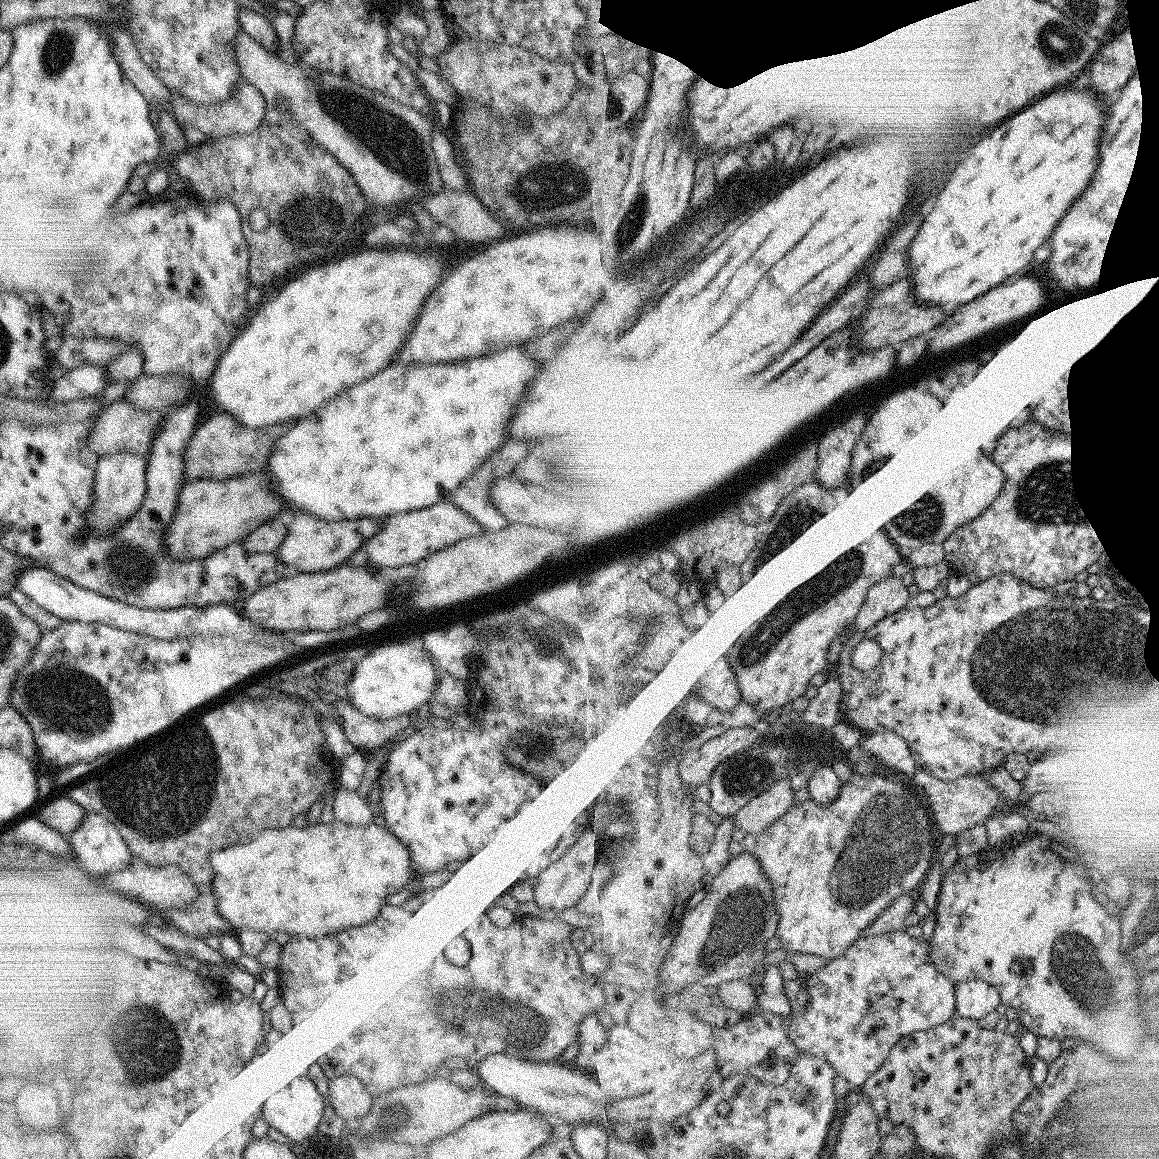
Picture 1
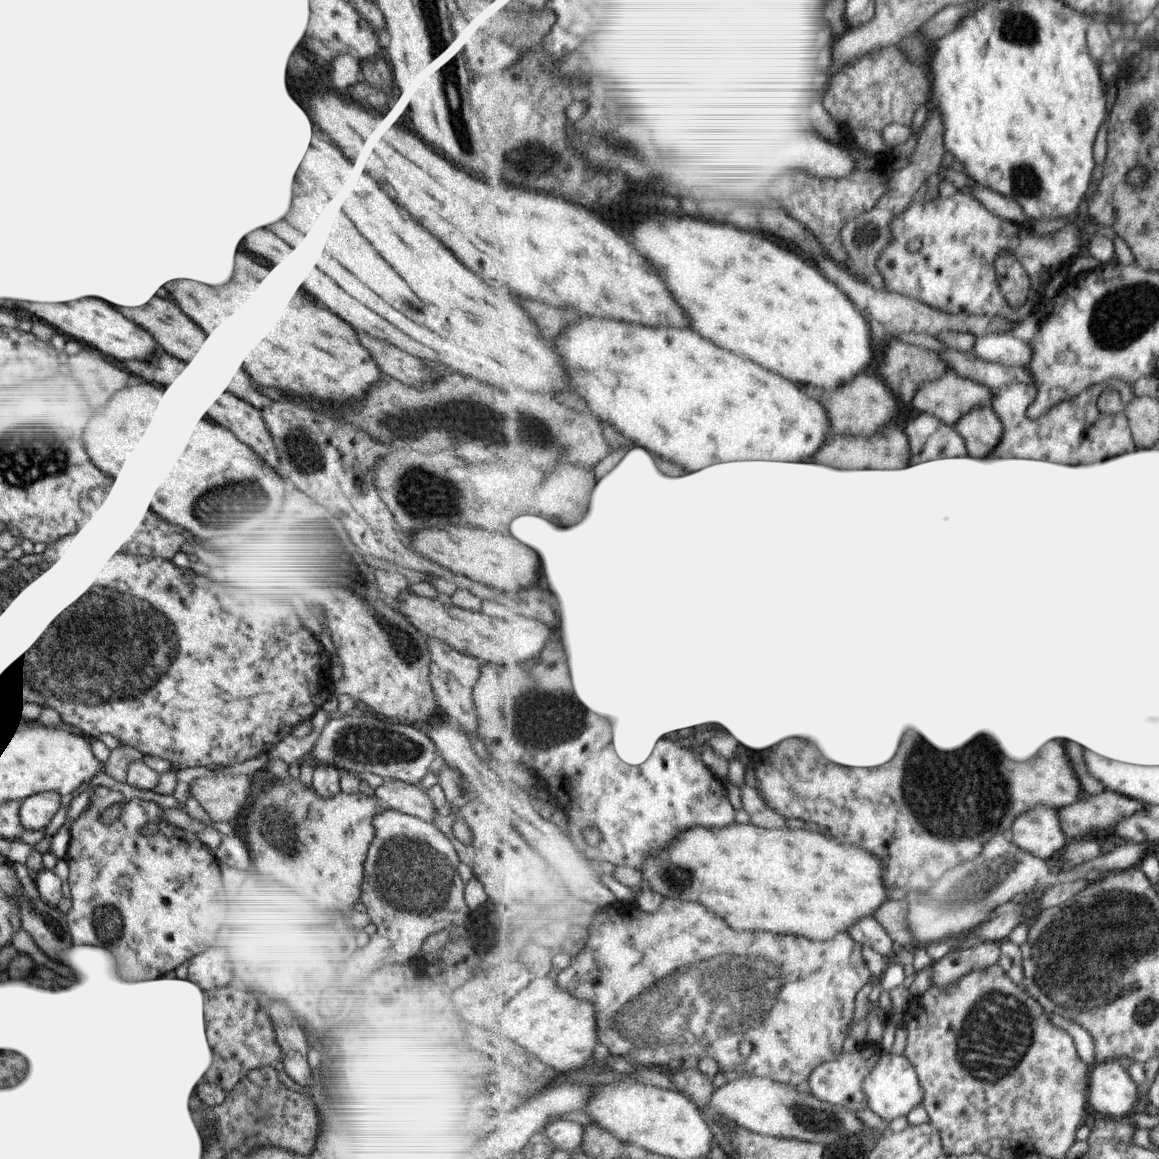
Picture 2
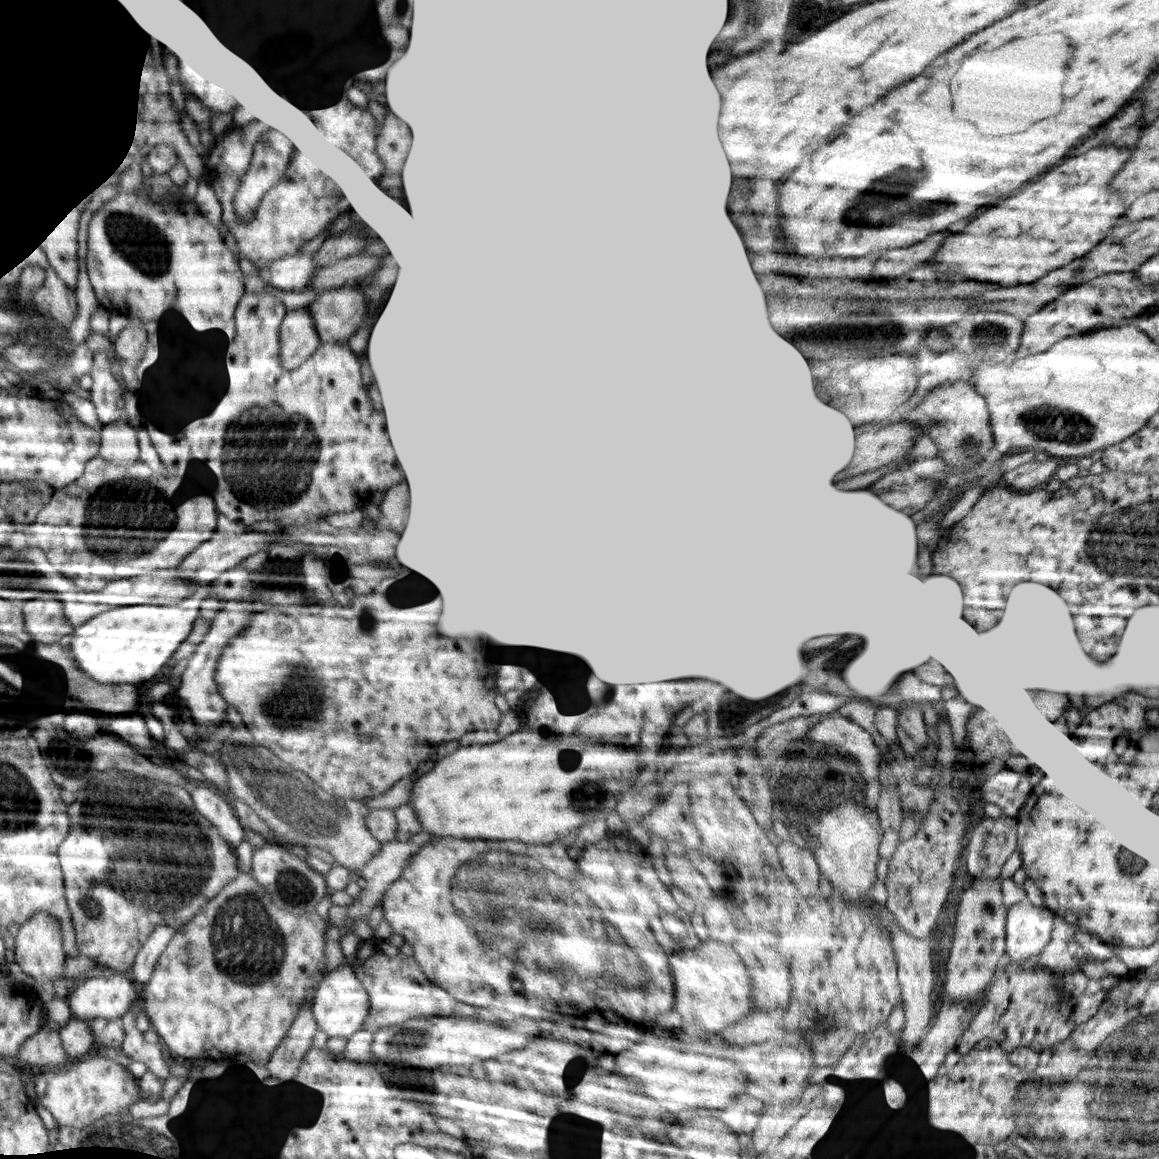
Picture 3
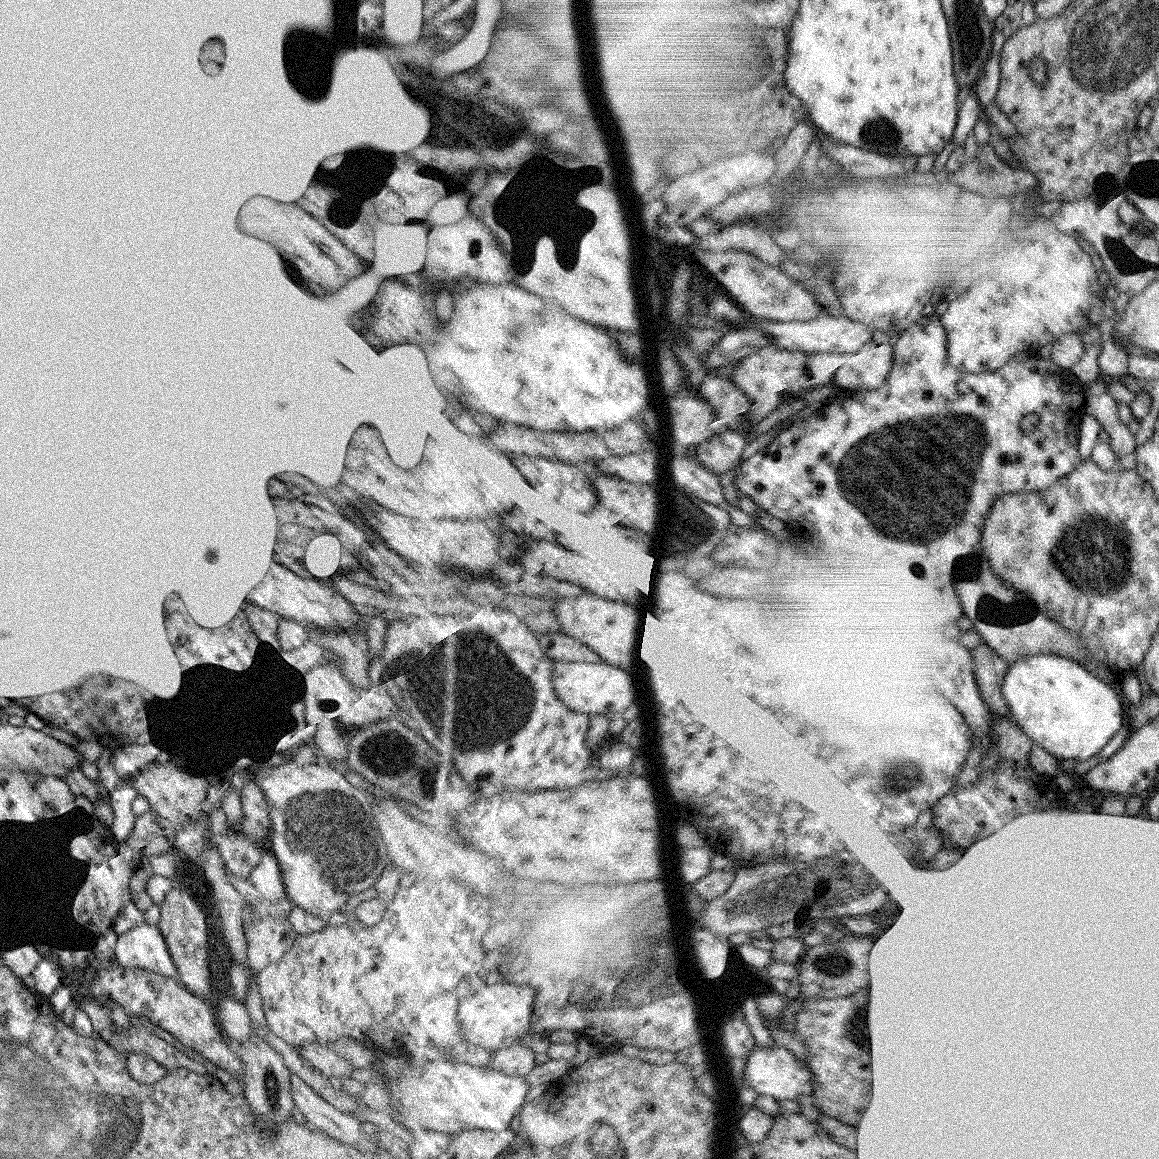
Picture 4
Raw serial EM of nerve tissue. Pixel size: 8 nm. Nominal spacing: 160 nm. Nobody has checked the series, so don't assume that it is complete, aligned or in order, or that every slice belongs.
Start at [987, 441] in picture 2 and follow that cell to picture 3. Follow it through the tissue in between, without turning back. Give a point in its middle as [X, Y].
[295, 341]

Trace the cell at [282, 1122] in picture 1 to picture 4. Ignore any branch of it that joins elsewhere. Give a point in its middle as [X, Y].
[780, 1076]

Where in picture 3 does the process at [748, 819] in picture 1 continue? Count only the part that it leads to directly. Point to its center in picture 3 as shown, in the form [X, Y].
[773, 742]

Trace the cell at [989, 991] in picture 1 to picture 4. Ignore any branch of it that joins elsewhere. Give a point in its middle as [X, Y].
[145, 949]

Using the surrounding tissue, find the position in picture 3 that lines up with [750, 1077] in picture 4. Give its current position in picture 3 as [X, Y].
[345, 1022]

